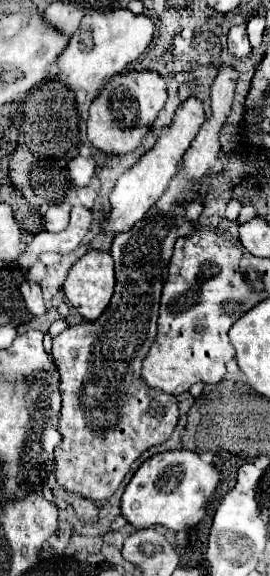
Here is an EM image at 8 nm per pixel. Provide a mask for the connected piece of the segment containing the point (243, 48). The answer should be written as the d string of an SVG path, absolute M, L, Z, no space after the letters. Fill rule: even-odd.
M246 23L236 25L230 29L228 33L228 51L234 53L236 57L248 57L250 53L250 43L248 43L248 31L246 31Z

